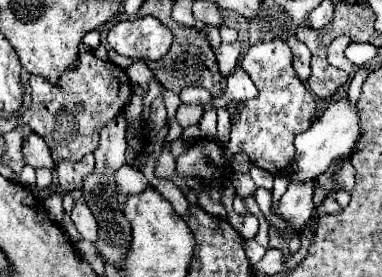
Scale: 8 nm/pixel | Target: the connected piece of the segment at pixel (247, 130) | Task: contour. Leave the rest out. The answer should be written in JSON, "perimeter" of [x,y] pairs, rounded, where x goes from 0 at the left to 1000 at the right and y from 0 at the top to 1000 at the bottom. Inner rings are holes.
{"perimeter":[[[707,144],[654,166],[628,238],[654,267],[675,318],[675,354],[634,368],[607,426],[607,477],[592,534],[618,556],[639,542],[654,578],[712,628],[738,628],[770,585],[770,498],[796,477],[827,426],[827,368],[817,332],[775,282],[764,245],[764,188],[738,144]]]}

